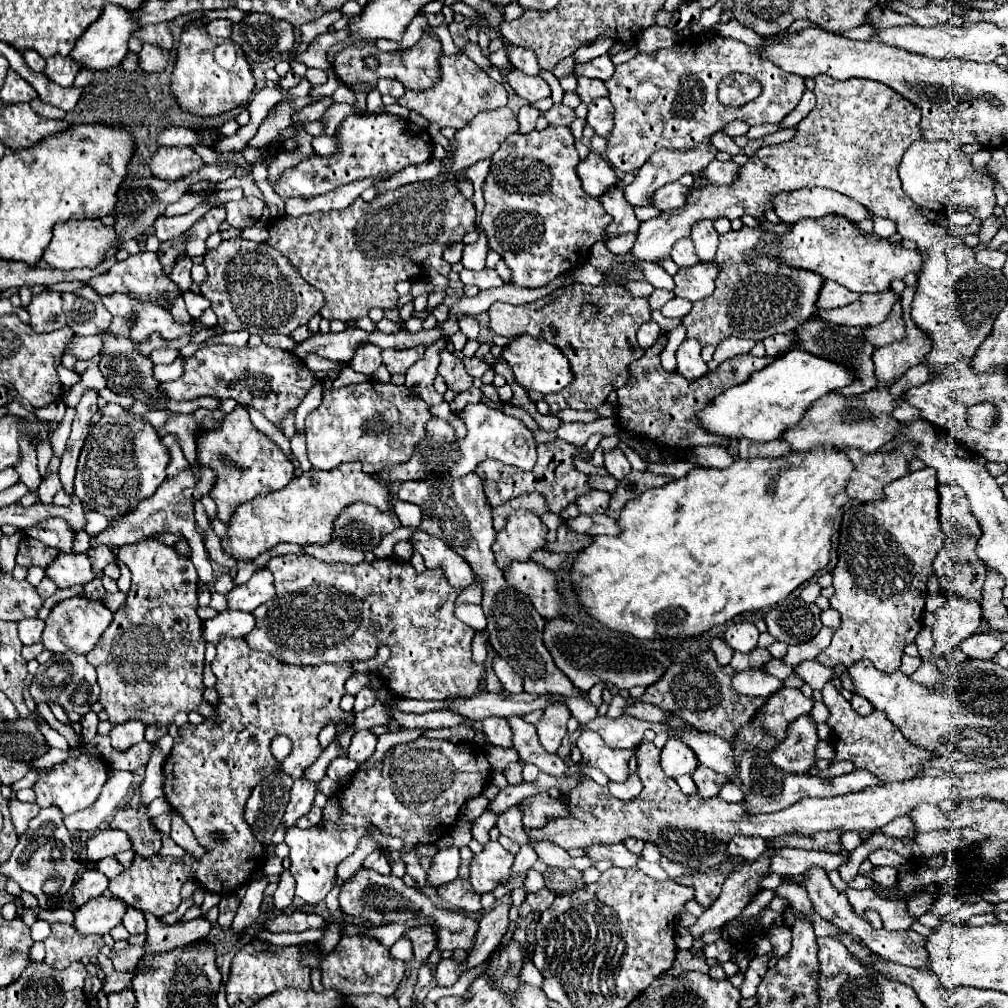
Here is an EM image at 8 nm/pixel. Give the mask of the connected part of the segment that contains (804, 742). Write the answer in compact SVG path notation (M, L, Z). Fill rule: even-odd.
M802 716L788 726L786 740L766 756L766 764L782 772L804 774L814 764L816 742L816 724L808 716Z

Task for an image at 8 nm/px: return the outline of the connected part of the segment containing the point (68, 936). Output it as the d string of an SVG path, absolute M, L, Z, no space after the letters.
M52 924L50 936L44 940L46 944L46 958L48 966L64 970L72 962L80 961L84 956L93 956L102 946L100 936L82 936L78 934L72 924Z

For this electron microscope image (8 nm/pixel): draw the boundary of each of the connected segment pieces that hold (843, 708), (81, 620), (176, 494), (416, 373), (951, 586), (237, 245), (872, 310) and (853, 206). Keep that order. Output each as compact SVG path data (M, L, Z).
M826 682L822 688L822 702L830 712L826 724L832 730L832 746L836 750L832 762L848 760L854 764L854 770L868 770L870 774L880 778L880 782L904 782L908 778L922 776L924 764L936 758L934 752L908 742L908 738L900 734L898 726L890 722L884 712L872 710L872 714L868 716L856 714L850 702L830 682Z
M76 596L76 598L64 600L58 606L54 606L50 616L46 618L42 644L50 652L74 650L76 654L88 654L100 640L102 632L110 626L110 622L112 622L112 612L102 602L88 600L84 596Z
M198 464L200 468L200 474L198 478L192 474L192 466L186 468L184 472L180 472L178 476L174 478L166 478L156 494L152 494L150 498L146 498L144 502L140 502L140 506L136 506L136 510L124 514L124 518L116 518L108 524L108 530L102 530L100 534L96 534L96 538L90 538L90 546L98 546L98 544L104 544L104 546L114 546L114 548L120 548L120 546L126 546L126 544L134 544L142 538L148 538L152 534L158 534L160 528L164 528L166 532L182 532L184 538L188 540L188 544L192 546L192 564L198 572L198 580L202 584L212 584L214 580L214 570L212 570L212 562L210 558L206 558L206 548L204 548L204 538L198 534L198 528L196 528L196 522L194 522L194 502L200 500L202 496L210 494L214 482L216 482L216 474L212 472L212 468L208 466L202 466Z
M440 340L438 344L432 344L426 348L426 354L422 360L418 360L408 372L406 372L406 384L408 390L412 390L412 394L416 394L418 398L422 398L426 404L434 406L440 404L444 398L442 394L438 394L434 390L434 378L438 376L436 368L440 362L440 352L446 348L444 340Z
M946 484L938 486L940 495L939 514L942 522L942 530L946 534L944 546L938 552L934 560L934 572L940 578L940 590L946 598L964 598L970 602L980 602L982 598L982 584L986 578L986 566L980 562L976 554L976 544L980 538L978 522L971 513L970 506L965 494L956 495L956 489Z
M244 238L234 240L222 240L218 248L208 250L204 256L204 266L208 272L208 278L200 284L202 296L206 296L212 302L212 310L218 316L218 326L226 332L234 330L246 330L250 334L290 334L298 326L306 324L314 314L318 314L324 308L324 294L310 286L296 266L288 258L284 258L278 250L268 246L266 242L250 242Z
M884 290L880 294L864 294L856 302L836 308L836 310L818 310L816 314L828 322L846 324L846 326L876 326L884 322L888 312L892 310L892 304L900 296L894 290Z
M804 188L788 194L776 194L772 204L778 218L786 224L798 222L800 218L822 218L824 214L840 214L850 222L870 218L870 212L864 206L826 188Z

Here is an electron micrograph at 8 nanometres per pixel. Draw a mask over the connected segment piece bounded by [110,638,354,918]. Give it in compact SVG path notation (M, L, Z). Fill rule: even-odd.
M222 638L216 644L216 658L212 660L212 672L216 674L216 690L220 692L220 704L216 704L218 722L204 720L198 726L186 724L178 728L180 742L174 742L170 756L166 758L162 772L164 772L164 792L170 806L186 820L192 828L198 842L204 846L206 854L198 862L184 862L184 858L134 858L132 868L122 872L118 878L110 882L110 892L120 896L128 906L138 910L148 910L154 916L164 916L174 912L180 906L180 888L186 878L196 878L198 884L214 894L232 896L236 890L250 880L250 876L262 868L266 850L260 842L254 840L252 830L244 820L244 808L254 786L276 770L298 780L304 770L314 764L320 756L318 734L326 724L344 724L346 730L354 726L354 712L344 712L340 708L340 698L346 694L344 682L352 676L350 664L318 664L318 666L296 666L286 664L270 654L252 650L244 638ZM274 734L284 734L292 740L292 752L286 760L276 762L270 752L270 742ZM220 830L226 834L226 844L218 844L212 840L212 832Z

